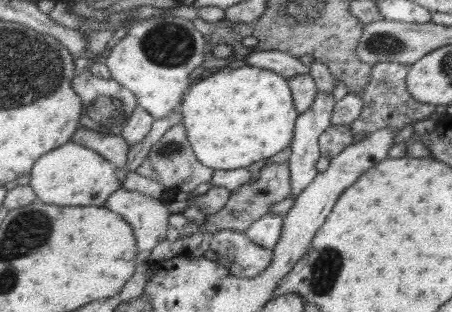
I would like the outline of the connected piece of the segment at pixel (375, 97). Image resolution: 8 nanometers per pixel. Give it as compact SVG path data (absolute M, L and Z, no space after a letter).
M377 62L371 66L371 80L363 90L359 92L359 97L363 99L363 108L359 117L348 126L353 132L353 136L363 138L375 130L391 127L395 131L403 129L406 124L412 121L427 119L436 116L435 105L423 104L415 100L406 89L406 76L409 66L403 66L399 62Z

